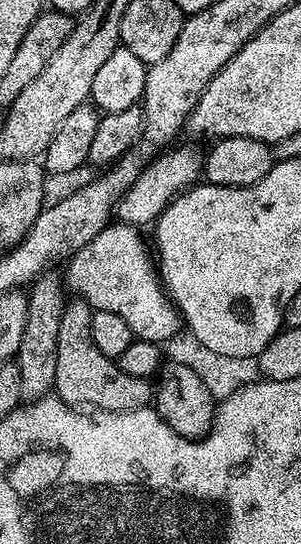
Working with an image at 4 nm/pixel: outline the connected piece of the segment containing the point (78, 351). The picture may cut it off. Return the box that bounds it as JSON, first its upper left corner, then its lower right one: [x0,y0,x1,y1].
[54,298,154,411]

